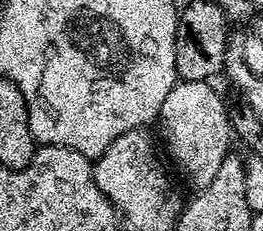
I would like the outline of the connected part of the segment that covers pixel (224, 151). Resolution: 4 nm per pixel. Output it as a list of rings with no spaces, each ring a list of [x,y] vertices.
[[[179,80],[172,90],[168,90],[168,98],[164,98],[156,121],[157,127],[162,127],[162,140],[171,158],[198,190],[210,185],[212,177],[220,170],[220,162],[224,162],[231,151],[228,104],[222,101],[214,86],[208,80]]]

